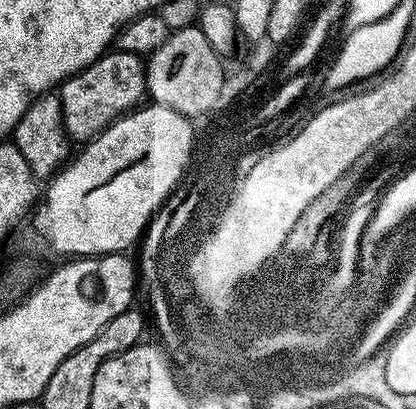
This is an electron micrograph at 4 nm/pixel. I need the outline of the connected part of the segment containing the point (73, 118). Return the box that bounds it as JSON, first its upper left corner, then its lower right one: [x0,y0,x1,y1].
[59,51,148,143]

